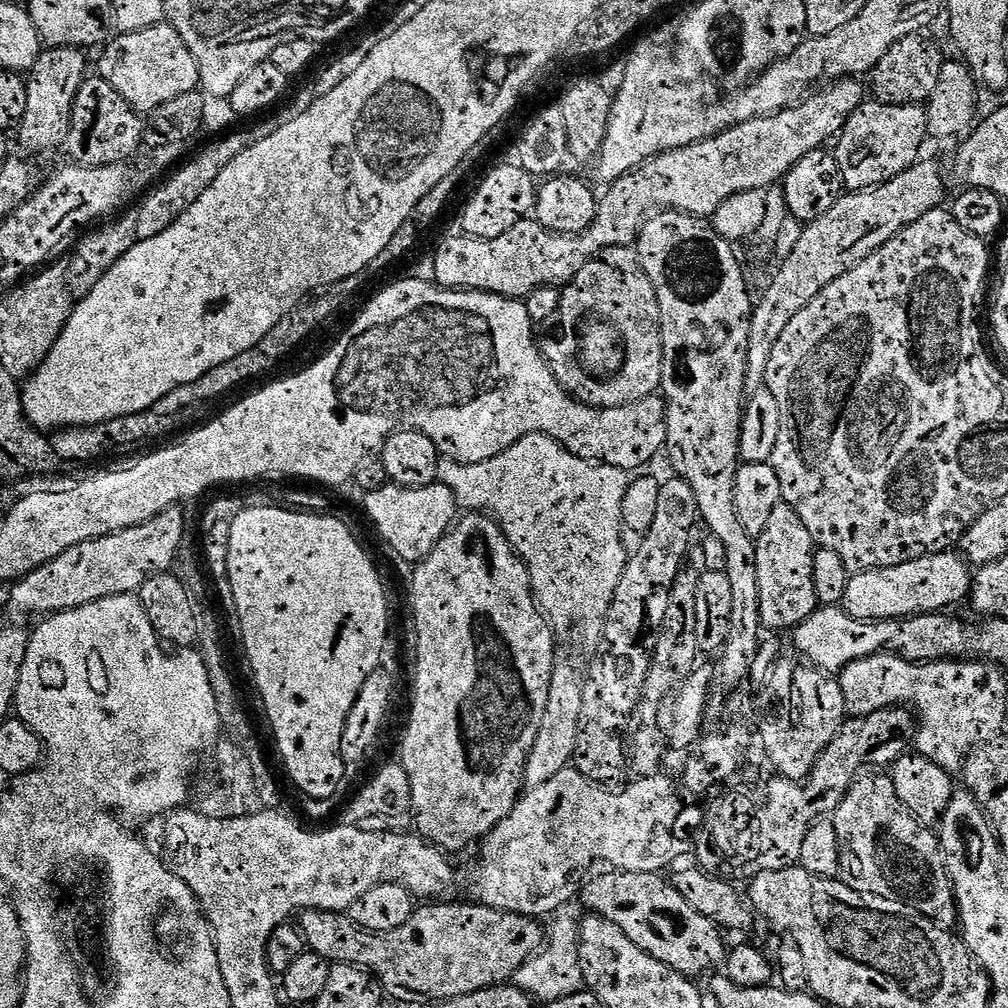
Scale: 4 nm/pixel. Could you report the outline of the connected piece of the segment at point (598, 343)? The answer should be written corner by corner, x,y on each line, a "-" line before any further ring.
635,247
608,248
590,262
586,262
586,266
582,266
582,270
578,270
578,274
574,279
569,282
569,284
563,285
560,293
558,323
559,322
560,333
558,333
557,336
550,337
546,342
543,341
542,351
544,353
544,361
550,366
554,378
574,399
580,400
583,404
589,404
595,408
617,408
618,406
626,406
627,404
633,404
639,400
644,400
648,396
655,396
660,392
662,358
664,355
662,354
658,294
654,294
654,282
650,282
650,278
646,278
646,270
642,270
640,255
636,253

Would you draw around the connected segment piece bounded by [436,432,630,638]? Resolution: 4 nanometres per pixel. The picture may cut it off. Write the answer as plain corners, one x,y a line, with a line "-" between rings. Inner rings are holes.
535,432
502,450
494,458
486,462
477,464
459,464
456,460
446,460
440,458
437,462
436,480
447,486
454,494
457,505
461,509
467,510
472,514
487,514
500,525
504,531
504,537
510,542
512,549
524,560
524,565
528,568
530,582
532,583
532,596
536,600
536,606
544,613
544,619
552,627
553,633
557,637
563,638
571,632
580,632
583,628
588,628
591,624
599,625
606,618
610,610
610,602
614,598
614,590
618,590
618,582
622,578
622,570
628,565
630,555
629,549
624,549
624,544
620,541
622,525
620,522
620,503
622,498
626,498
626,490
630,483
629,473
622,471
618,466
606,466
597,464
590,460
583,460
574,454
570,454
562,445
549,436
543,436

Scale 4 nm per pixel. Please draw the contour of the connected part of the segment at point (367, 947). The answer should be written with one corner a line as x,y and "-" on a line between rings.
428,902
423,906
417,907
413,911
412,917
406,922
402,922
402,926
398,926
398,930
386,930
385,932
371,932
365,928
360,928
355,922
342,912
327,912
326,910
306,910
299,913
298,929
300,936
304,941
305,949
314,954
318,954
322,959
327,960
329,965
349,964
355,968
363,968
369,976
373,977
377,984
385,993
388,992
396,1000
401,1000
404,1004
428,1004
439,1002
442,1000
453,1000
459,996
466,994
474,994
483,988
495,988
501,984
507,984
515,977
516,972
521,966
528,961
531,956
536,955
540,951
546,940
546,932
542,927
539,919
530,916
519,916
513,912
499,912
497,908
487,908
485,904
474,904
471,902
460,902
464,904
444,904
448,902

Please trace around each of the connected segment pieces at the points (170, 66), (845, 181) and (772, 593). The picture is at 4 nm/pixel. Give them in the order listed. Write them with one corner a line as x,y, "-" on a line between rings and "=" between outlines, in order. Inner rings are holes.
167,22
155,24
146,30
137,32
120,32
119,35
103,45
100,54
99,79
110,82
110,86
114,86
114,90
118,90
118,94
122,94
122,98
126,98
126,102
130,102
132,109
138,113
153,112
155,108
162,106
162,102
170,102
174,98
179,98
181,94
190,94
200,88
198,62
194,62
194,54
190,54
186,42
182,42
178,30
174,30
172,25
-
164,80
172,83
172,89
164,88
=
879,102
861,104
858,110
854,110
850,122
846,122
846,126
841,130
834,144
834,155
838,162
841,185
848,192
865,192
868,188
876,188
880,184
890,182
890,178
902,174
907,168
918,163
922,156
920,147
923,146
924,140
927,141
928,139
926,114
921,105
894,106
893,104
881,104
=
786,503
774,506
766,530
755,537
758,554
758,606
760,622
765,629
787,633
796,628
810,614
816,611
814,594
814,554
816,543
810,538
810,530
802,523
802,518

